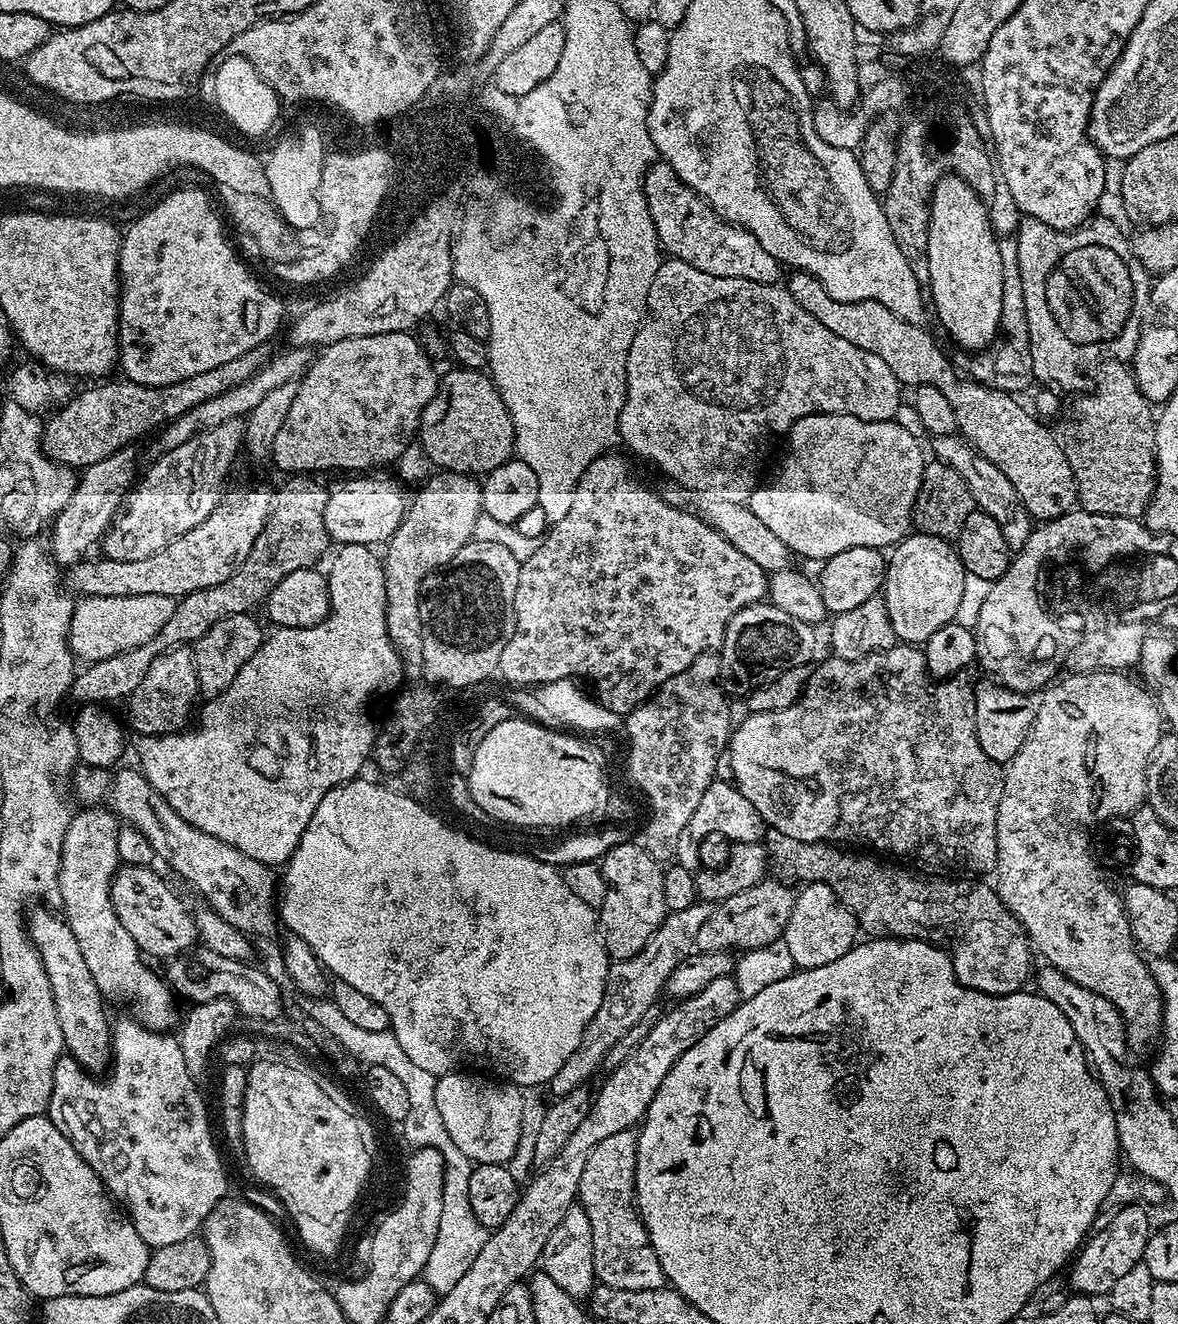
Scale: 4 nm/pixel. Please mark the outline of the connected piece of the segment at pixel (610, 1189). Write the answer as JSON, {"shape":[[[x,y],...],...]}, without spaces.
{"shape":[[[629,1130],[603,1140],[582,1170],[578,1193],[579,1207],[590,1218],[596,1279],[606,1286],[618,1286],[618,1290],[654,1290],[666,1284],[658,1254],[654,1254],[636,1209],[636,1137],[637,1133]]]}

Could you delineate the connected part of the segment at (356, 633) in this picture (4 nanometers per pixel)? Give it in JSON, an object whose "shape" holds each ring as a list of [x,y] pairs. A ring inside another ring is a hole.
{"shape":[[[345,544],[335,549],[336,557],[332,560],[332,565],[326,568],[326,575],[328,578],[328,593],[330,594],[330,610],[328,611],[328,617],[322,622],[318,622],[314,626],[309,628],[276,628],[275,631],[265,639],[261,644],[260,649],[254,654],[254,658],[250,658],[250,662],[246,662],[246,666],[242,666],[242,670],[238,670],[238,678],[234,678],[234,682],[230,682],[230,686],[226,686],[226,690],[222,690],[222,694],[218,694],[213,700],[207,701],[203,706],[204,709],[199,709],[198,720],[200,716],[200,725],[189,727],[187,730],[181,730],[179,732],[171,732],[169,736],[140,736],[138,742],[140,742],[140,764],[138,763],[139,771],[144,773],[144,777],[150,782],[150,786],[154,786],[154,790],[158,790],[158,794],[162,794],[162,798],[166,798],[166,802],[170,802],[170,806],[177,812],[182,818],[186,818],[186,822],[190,822],[190,826],[195,828],[201,828],[206,834],[218,837],[222,842],[234,846],[238,850],[242,850],[242,854],[246,854],[250,858],[254,858],[258,862],[269,866],[287,865],[288,860],[294,854],[294,850],[298,846],[298,842],[302,838],[302,834],[306,830],[306,826],[310,826],[310,818],[314,818],[314,810],[318,810],[318,802],[322,802],[322,798],[326,798],[326,794],[330,790],[334,790],[339,784],[347,784],[350,780],[355,780],[361,775],[360,772],[364,768],[364,763],[367,762],[368,756],[373,755],[374,752],[374,724],[372,728],[372,716],[368,711],[372,708],[372,699],[387,686],[392,680],[392,675],[396,671],[401,671],[402,665],[398,658],[396,651],[394,650],[392,643],[388,638],[388,631],[386,630],[386,578],[384,577],[384,565],[379,555],[375,556],[373,549],[366,544]]]}

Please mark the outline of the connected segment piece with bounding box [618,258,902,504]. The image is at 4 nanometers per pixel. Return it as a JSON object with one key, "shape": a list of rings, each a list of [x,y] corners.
{"shape":[[[668,258],[661,263],[658,274],[654,274],[654,282],[650,282],[646,306],[648,311],[644,313],[644,321],[640,323],[626,362],[626,402],[622,406],[618,436],[634,455],[657,464],[669,476],[667,479],[671,483],[679,484],[682,488],[701,492],[703,496],[722,498],[722,502],[747,504],[761,479],[760,463],[772,439],[775,436],[783,437],[794,426],[794,422],[798,422],[798,418],[806,418],[810,414],[842,414],[863,420],[890,420],[900,408],[902,385],[896,381],[894,374],[890,374],[890,366],[886,366],[878,354],[870,354],[870,350],[862,350],[846,342],[846,338],[830,334],[830,330],[826,330],[826,326],[822,326],[814,314],[806,314],[806,310],[798,306],[787,287],[750,282],[746,278],[718,278],[714,274],[702,274],[702,270],[694,270],[694,266],[686,262]]]}

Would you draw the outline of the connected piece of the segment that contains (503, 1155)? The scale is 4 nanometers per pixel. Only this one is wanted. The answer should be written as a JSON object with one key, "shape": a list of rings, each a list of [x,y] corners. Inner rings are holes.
{"shape":[[[467,1071],[447,1072],[445,1076],[439,1077],[436,1081],[436,1089],[434,1090],[434,1102],[438,1104],[438,1114],[442,1114],[442,1126],[446,1126],[446,1134],[450,1134],[450,1142],[454,1142],[454,1146],[458,1146],[458,1150],[462,1150],[462,1154],[466,1154],[466,1158],[476,1164],[502,1164],[507,1165],[508,1159],[516,1152],[516,1147],[521,1147],[522,1133],[526,1128],[526,1096],[517,1085],[507,1082],[501,1082],[496,1078],[489,1078],[484,1074],[469,1074]]]}

